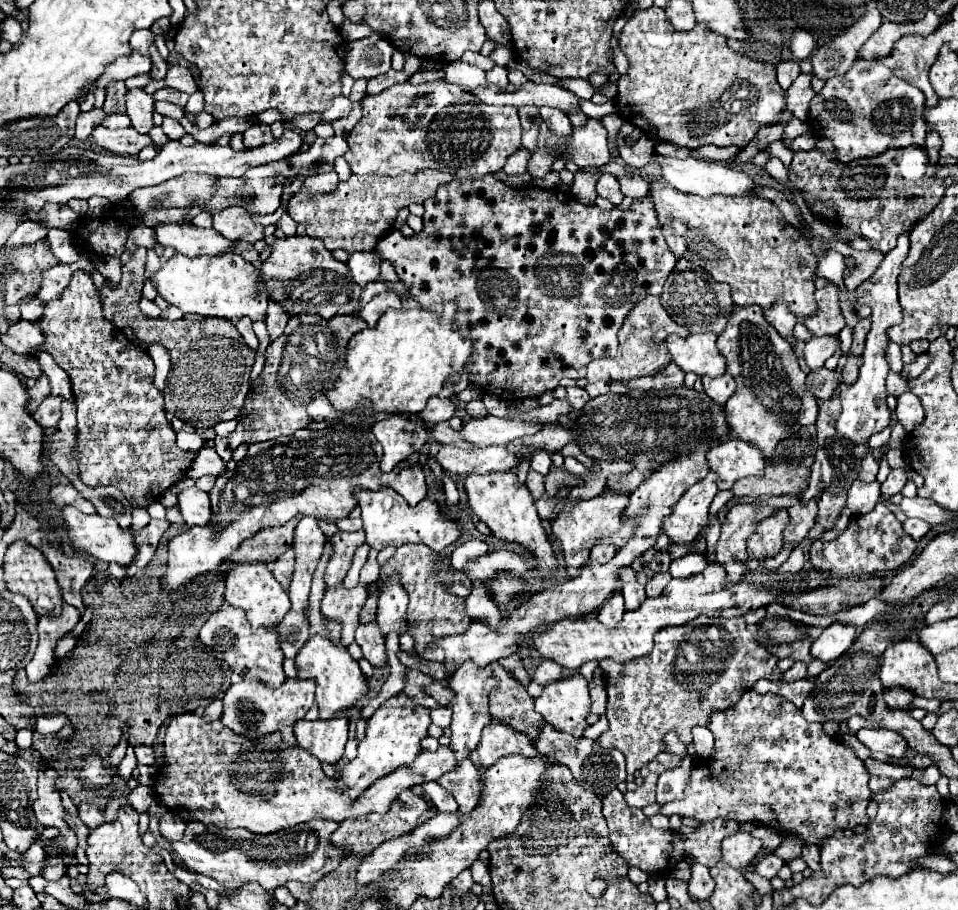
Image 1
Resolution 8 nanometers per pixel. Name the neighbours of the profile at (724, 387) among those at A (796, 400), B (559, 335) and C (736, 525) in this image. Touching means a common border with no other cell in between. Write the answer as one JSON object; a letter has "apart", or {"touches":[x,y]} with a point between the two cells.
{"A":{"touches":[735,386]},"B":"apart","C":"apart"}

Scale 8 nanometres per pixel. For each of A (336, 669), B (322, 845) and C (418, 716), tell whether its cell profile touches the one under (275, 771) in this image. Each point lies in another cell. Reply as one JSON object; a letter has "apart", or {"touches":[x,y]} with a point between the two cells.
{"A":"apart","B":{"touches":[274,831]},"C":{"touches":[374,781]}}

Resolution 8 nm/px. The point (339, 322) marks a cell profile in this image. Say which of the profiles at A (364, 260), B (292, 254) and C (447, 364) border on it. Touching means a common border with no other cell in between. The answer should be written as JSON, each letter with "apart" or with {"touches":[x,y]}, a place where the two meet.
{"A":"apart","B":{"touches":[321,315]},"C":{"touches":[339,376]}}

